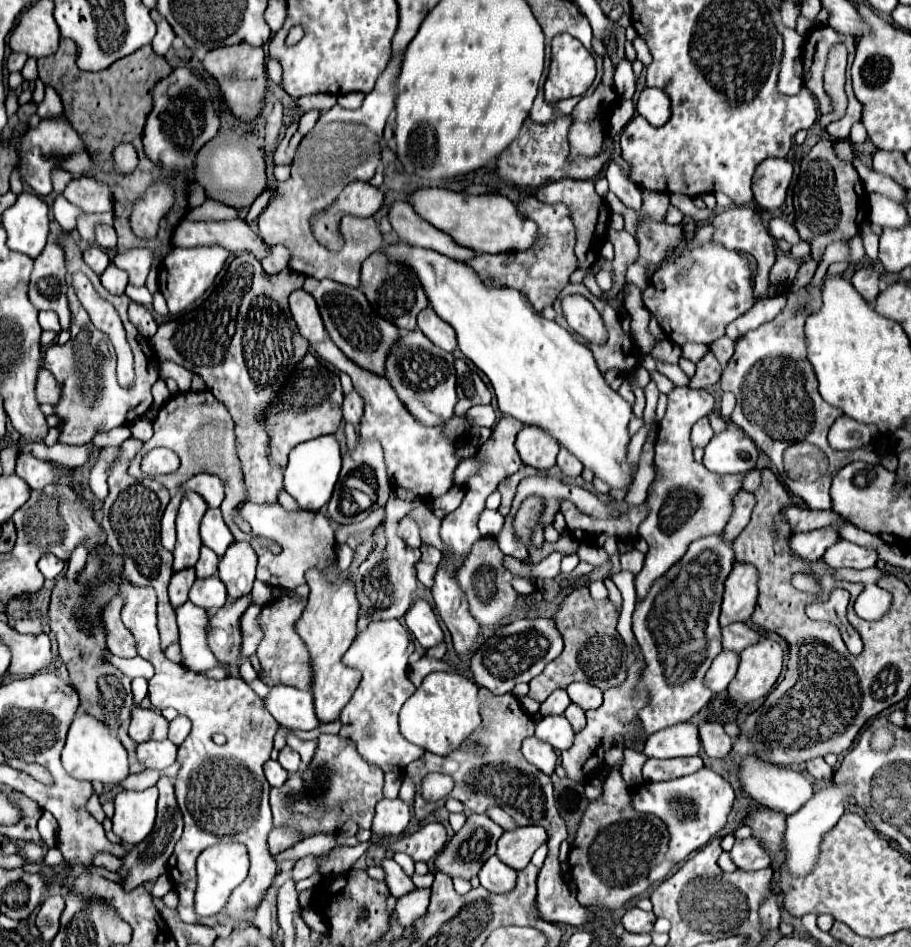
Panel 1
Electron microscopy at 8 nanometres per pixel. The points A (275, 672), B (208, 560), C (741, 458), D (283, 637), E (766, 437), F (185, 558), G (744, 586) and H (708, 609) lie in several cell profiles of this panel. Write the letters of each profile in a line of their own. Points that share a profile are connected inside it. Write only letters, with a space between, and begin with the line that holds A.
A D
B
C
E
F
G
H

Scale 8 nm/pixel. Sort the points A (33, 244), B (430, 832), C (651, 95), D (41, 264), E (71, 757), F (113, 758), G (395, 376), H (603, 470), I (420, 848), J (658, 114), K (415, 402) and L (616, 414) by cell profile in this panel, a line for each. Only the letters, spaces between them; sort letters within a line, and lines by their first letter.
A
B I
C J
D
E F
G K
H L

